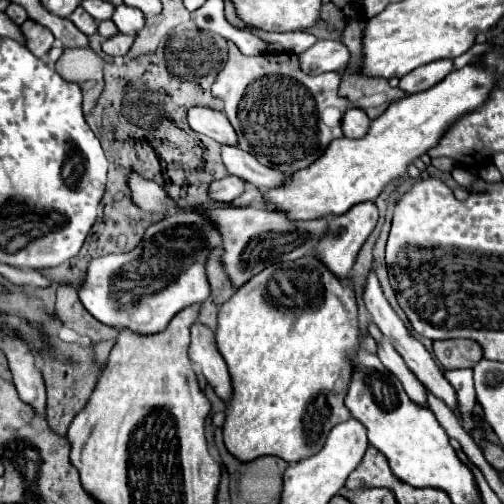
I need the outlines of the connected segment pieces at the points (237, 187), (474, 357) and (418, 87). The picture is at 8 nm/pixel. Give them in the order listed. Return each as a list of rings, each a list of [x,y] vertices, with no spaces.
[[[227,176],[227,178],[221,178],[221,180],[215,180],[211,182],[209,186],[209,194],[211,194],[211,200],[215,202],[233,202],[237,196],[241,196],[245,188],[245,182],[237,176]]]
[[[437,340],[433,352],[445,370],[473,368],[483,358],[483,348],[475,340]]]
[[[435,60],[431,64],[415,68],[407,76],[403,76],[399,80],[399,88],[405,94],[415,94],[415,92],[429,90],[435,84],[439,84],[451,70],[453,70],[453,62],[451,60]]]

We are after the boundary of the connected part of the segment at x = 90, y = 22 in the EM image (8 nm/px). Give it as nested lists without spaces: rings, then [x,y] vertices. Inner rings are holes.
[[[81,6],[69,16],[69,20],[83,32],[83,34],[95,34],[97,32],[97,22],[85,12],[85,10],[81,10]]]

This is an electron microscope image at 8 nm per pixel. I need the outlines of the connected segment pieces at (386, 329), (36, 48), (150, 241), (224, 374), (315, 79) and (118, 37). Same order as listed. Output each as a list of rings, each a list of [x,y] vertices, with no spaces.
[[[371,270],[369,276],[367,276],[367,284],[365,284],[365,290],[363,290],[363,302],[373,318],[373,322],[379,326],[379,330],[383,332],[383,336],[395,346],[395,350],[399,352],[399,356],[407,362],[409,370],[413,370],[413,374],[419,378],[419,382],[423,382],[423,386],[427,386],[427,390],[431,390],[437,398],[441,398],[449,408],[453,408],[453,412],[457,412],[457,400],[455,400],[455,390],[451,388],[451,384],[445,380],[445,376],[441,374],[441,370],[437,368],[433,356],[425,350],[425,346],[405,328],[403,320],[397,316],[397,312],[389,306],[387,298],[383,296],[383,290],[381,290],[381,284],[375,276],[375,272]]]
[[[27,20],[25,24],[21,24],[21,34],[25,36],[25,46],[37,58],[43,58],[49,52],[53,40],[55,40],[53,34],[51,34],[51,30],[45,30],[43,26],[35,24],[33,20]]]
[[[181,210],[173,216],[165,216],[161,222],[151,224],[147,228],[145,236],[135,246],[135,250],[107,254],[107,256],[91,260],[85,280],[77,286],[79,300],[83,302],[83,306],[87,308],[87,312],[93,318],[97,318],[99,322],[113,326],[117,330],[127,328],[127,330],[131,330],[135,334],[143,334],[143,336],[163,332],[177,312],[209,298],[211,290],[209,290],[209,284],[205,278],[205,260],[207,260],[211,248],[217,248],[217,246],[221,246],[221,236],[201,212]]]
[[[195,322],[191,326],[191,346],[189,346],[191,362],[201,366],[205,380],[213,386],[215,394],[227,402],[231,398],[231,378],[223,356],[215,346],[215,334],[205,324]]]
[[[229,42],[229,60],[225,68],[217,74],[217,80],[213,82],[213,96],[223,98],[223,112],[227,114],[231,126],[237,132],[239,148],[251,150],[255,158],[261,164],[267,164],[283,174],[297,172],[301,168],[311,166],[331,144],[331,140],[341,138],[341,128],[329,128],[321,122],[321,112],[329,106],[347,110],[349,102],[341,96],[337,96],[339,90],[339,74],[337,72],[325,72],[317,76],[309,76],[299,70],[299,62],[293,54],[261,54],[261,56],[243,56],[235,44]]]
[[[117,32],[115,36],[103,40],[103,52],[113,56],[113,58],[121,58],[121,56],[125,56],[129,52],[131,44],[133,44],[133,36]]]

